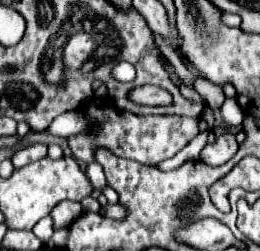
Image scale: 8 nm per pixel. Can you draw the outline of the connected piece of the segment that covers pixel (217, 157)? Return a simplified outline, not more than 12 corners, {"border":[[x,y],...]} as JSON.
{"border":[[222,133],[202,149],[200,161],[224,165],[232,159],[238,141]]}

